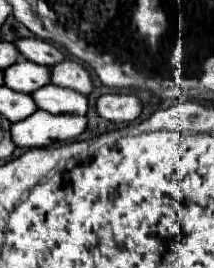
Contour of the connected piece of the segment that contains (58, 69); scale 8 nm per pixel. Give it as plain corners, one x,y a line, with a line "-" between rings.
65,59
63,63
51,65
51,83
57,87
75,89
77,93
89,95
91,93
91,77
81,63

